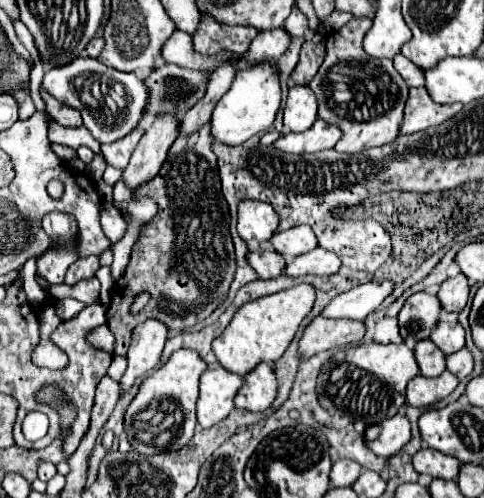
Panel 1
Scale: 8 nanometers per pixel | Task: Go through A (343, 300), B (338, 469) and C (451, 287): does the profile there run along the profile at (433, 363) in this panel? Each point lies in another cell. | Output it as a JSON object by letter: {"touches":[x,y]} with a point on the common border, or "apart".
{"A":"apart","B":"apart","C":"apart"}

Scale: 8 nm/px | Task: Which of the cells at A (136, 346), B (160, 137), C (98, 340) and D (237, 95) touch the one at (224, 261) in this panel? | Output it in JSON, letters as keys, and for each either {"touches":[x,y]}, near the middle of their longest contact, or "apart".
{"A":{"touches":[141,323]},"B":{"touches":[160,168]},"C":{"touches":[112,335]},"D":{"touches":[210,133]}}

